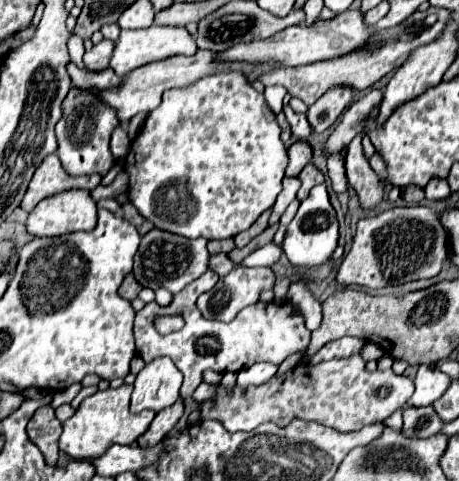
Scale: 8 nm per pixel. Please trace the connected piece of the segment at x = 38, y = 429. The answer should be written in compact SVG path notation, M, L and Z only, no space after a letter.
M41 407L35 411L33 419L27 425L29 439L41 449L45 463L55 465L59 459L59 437L61 437L63 425L55 417L53 407Z

